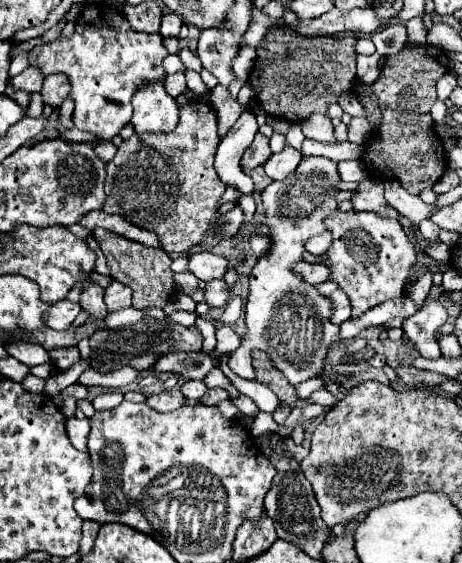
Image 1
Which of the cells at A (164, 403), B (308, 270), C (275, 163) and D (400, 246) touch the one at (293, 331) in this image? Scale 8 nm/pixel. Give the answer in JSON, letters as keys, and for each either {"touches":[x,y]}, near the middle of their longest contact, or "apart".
{"A":"apart","B":{"touches":[299,274]},"C":{"touches":[292,172]},"D":{"touches":[327,217]}}

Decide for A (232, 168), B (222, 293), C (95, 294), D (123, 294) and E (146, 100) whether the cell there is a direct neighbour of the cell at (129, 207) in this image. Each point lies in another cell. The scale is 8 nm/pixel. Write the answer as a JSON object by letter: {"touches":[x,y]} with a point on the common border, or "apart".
{"A":{"touches":[215,167]},"B":"apart","C":"apart","D":"apart","E":{"touches":[163,133]}}

